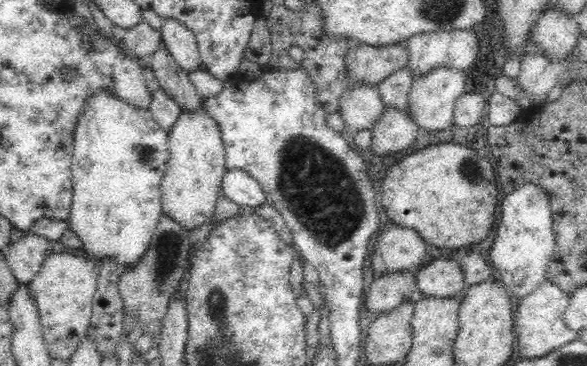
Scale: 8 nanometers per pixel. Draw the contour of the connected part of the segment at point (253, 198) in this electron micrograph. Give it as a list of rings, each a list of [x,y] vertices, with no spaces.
[[[243,168],[226,169],[221,181],[221,192],[240,206],[265,204],[265,194],[259,181]]]

